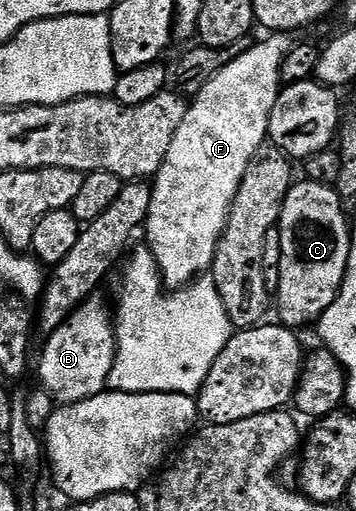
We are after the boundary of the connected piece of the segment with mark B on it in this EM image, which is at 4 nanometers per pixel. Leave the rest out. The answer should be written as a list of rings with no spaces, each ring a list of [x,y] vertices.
[[[97,292],[87,298],[54,333],[47,335],[48,343],[41,354],[39,351],[39,385],[51,392],[57,404],[72,406],[108,389],[108,377],[116,359],[116,328],[113,311],[102,295]]]

